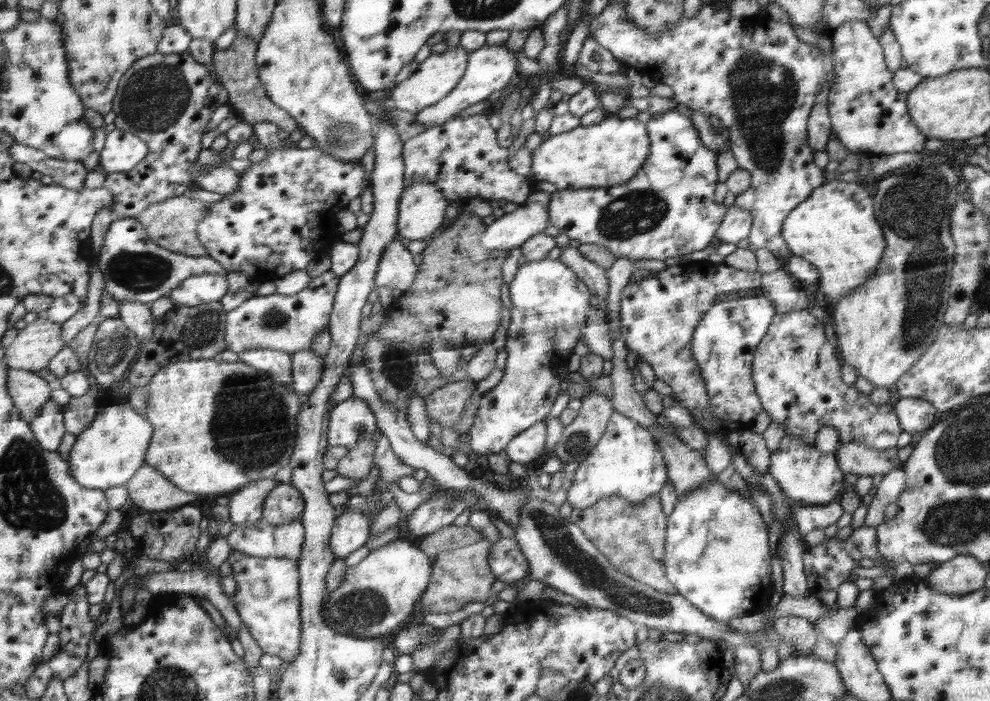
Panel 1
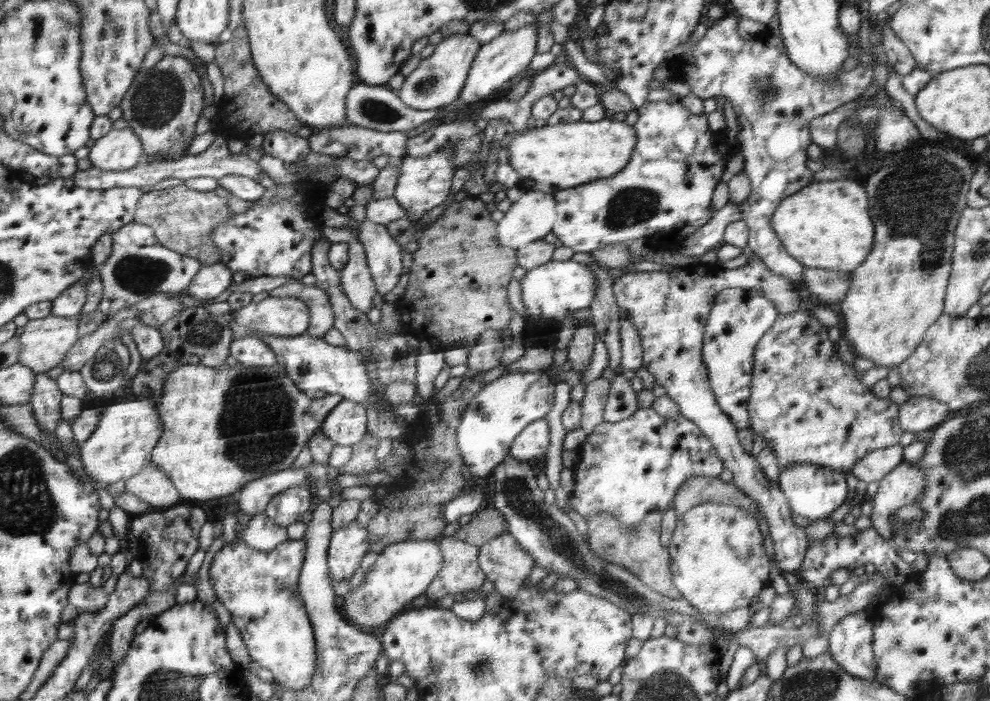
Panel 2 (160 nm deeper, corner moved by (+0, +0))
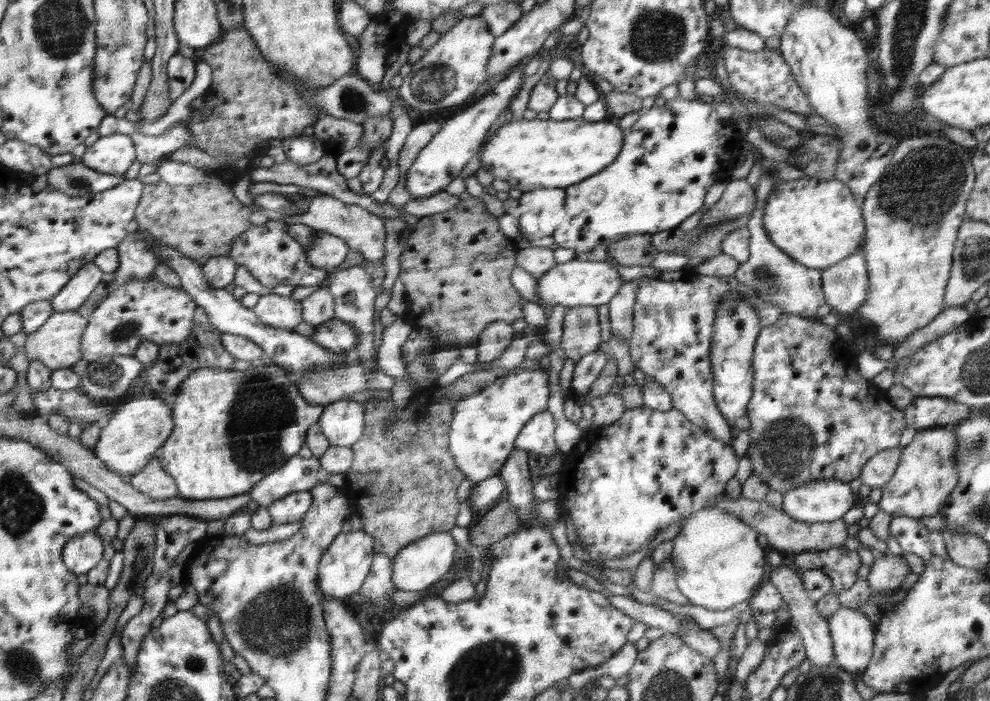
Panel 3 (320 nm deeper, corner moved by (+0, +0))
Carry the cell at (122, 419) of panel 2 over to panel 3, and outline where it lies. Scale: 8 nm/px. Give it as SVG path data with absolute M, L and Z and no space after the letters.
M154 396L128 398L125 404L116 406L106 423L102 425L94 454L108 470L119 475L143 471L156 453L172 436L174 429L173 404Z

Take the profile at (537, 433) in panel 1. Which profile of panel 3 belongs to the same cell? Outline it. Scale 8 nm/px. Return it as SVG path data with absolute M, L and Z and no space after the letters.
M547 410L538 412L518 434L515 439L515 448L551 459L556 455L554 428L556 428L556 424L552 414L547 412Z

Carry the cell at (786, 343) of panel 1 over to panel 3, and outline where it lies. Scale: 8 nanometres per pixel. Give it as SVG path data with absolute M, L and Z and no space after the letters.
M783 313L781 317L770 326L761 327L757 336L752 357L753 368L753 389L752 397L748 404L748 417L750 429L747 430L750 436L750 446L746 456L752 461L752 475L757 476L765 482L772 490L780 492L782 495L789 490L794 490L807 482L813 480L840 480L842 482L852 482L859 478L862 468L868 460L878 452L900 446L902 431L907 428L904 422L904 413L891 404L887 397L887 392L878 388L873 381L863 379L857 371L857 359L852 354L852 349L844 339L838 336L834 328L824 325L819 319L798 316L797 314Z

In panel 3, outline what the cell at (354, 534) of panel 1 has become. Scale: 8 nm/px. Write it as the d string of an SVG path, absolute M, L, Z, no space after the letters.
M363 530L340 532L337 539L330 543L329 548L321 556L318 568L321 592L336 599L349 598L351 594L360 590L371 570L376 553L372 536Z

